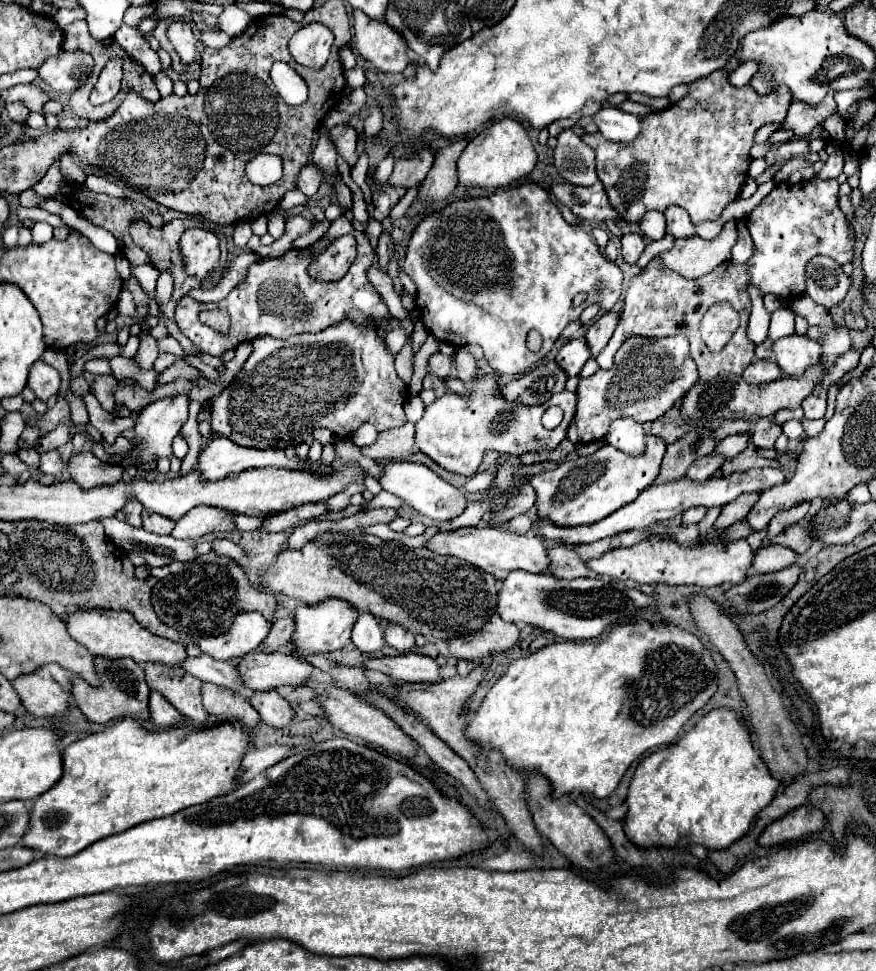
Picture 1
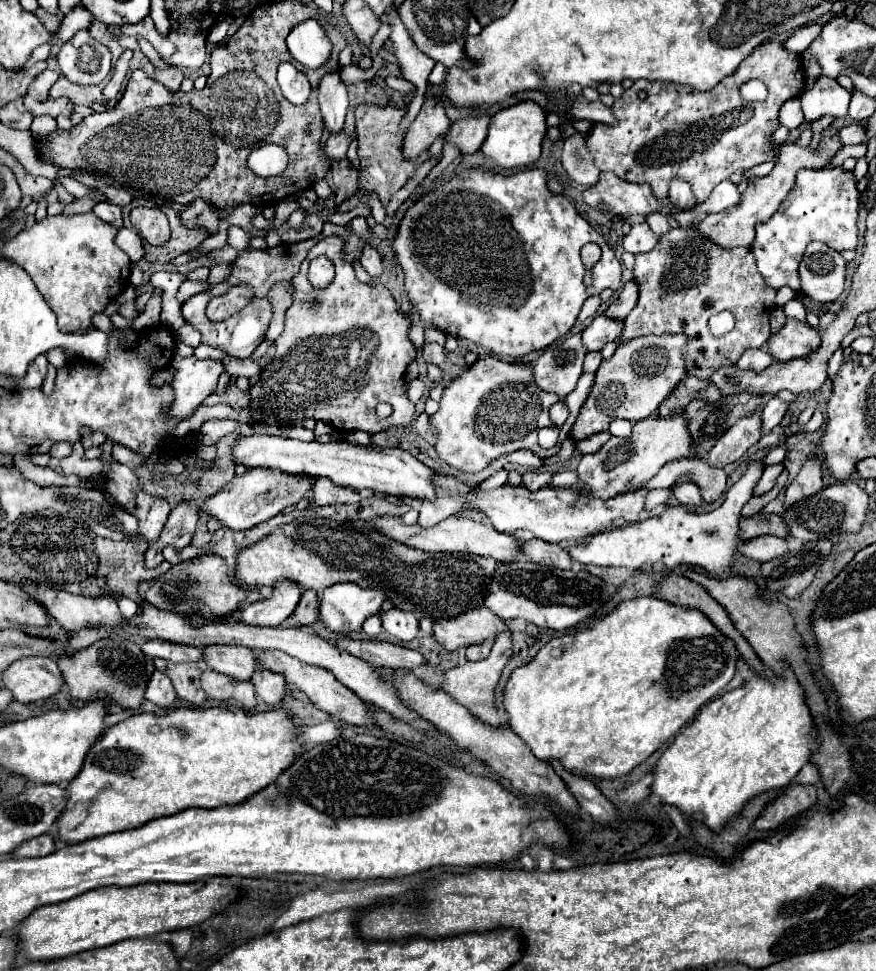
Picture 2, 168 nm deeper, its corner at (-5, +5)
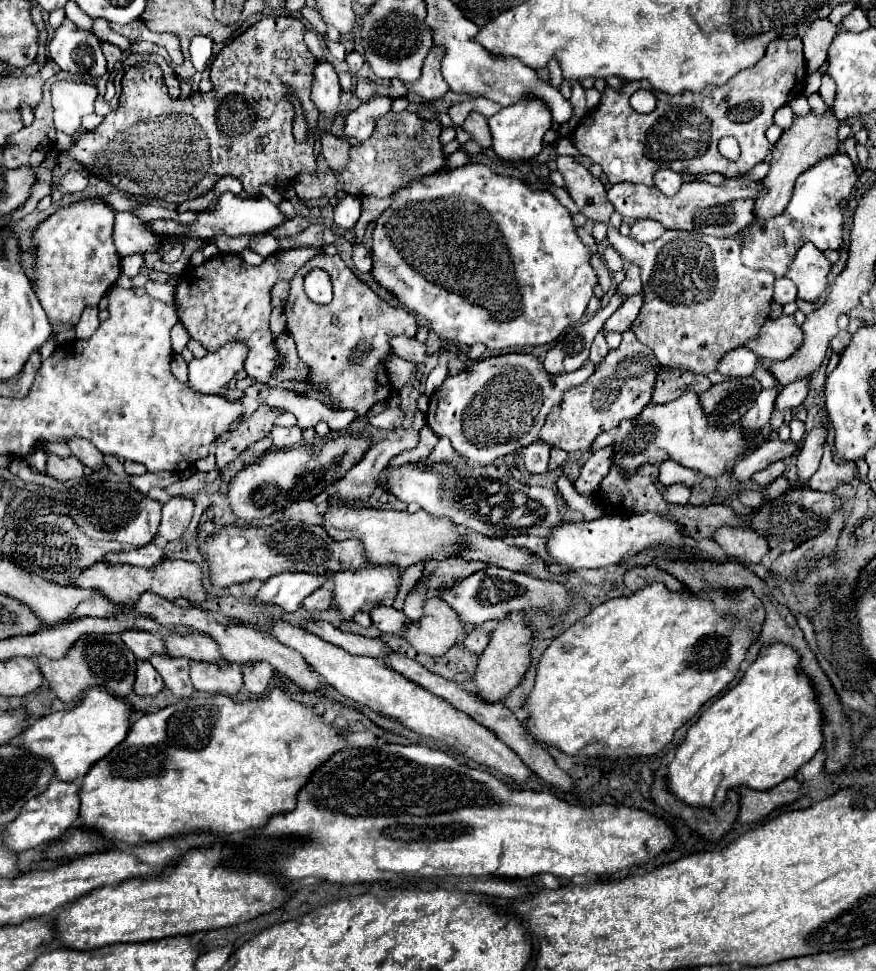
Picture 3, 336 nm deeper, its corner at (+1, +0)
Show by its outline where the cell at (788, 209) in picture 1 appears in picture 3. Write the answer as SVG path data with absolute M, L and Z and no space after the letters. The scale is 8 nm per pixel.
M837 154L829 160L821 160L795 180L795 190L789 206L781 216L767 220L763 226L753 226L743 240L741 260L747 268L769 270L775 278L783 278L795 252L805 244L813 242L821 252L839 250L843 244L843 212L841 204L849 196L857 182L857 172L845 154Z

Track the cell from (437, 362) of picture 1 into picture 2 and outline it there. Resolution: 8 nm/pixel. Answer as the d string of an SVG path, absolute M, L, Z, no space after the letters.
M425 343L423 349L421 349L421 353L423 353L423 359L427 363L441 365L445 361L445 349L441 345L437 345L437 343Z

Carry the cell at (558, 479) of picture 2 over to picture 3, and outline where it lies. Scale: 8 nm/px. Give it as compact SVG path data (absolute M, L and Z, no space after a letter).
M663 462L659 464L659 482L663 486L671 486L671 484L685 484L685 486L699 486L703 482L703 474L693 472L691 468L685 468L677 462Z

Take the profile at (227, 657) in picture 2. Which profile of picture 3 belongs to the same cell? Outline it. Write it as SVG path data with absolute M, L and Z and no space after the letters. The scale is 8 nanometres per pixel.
M167 636L163 638L169 656L187 658L191 662L209 662L223 664L223 656L219 654L219 644L205 636Z

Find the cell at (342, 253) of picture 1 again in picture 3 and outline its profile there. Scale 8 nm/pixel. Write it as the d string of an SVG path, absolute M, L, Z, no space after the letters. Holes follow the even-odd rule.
M327 254L311 258L293 276L289 300L283 312L287 316L287 332L297 344L297 354L309 368L307 378L303 378L303 384L309 386L309 390L303 390L305 396L325 402L329 408L355 410L359 416L367 414L375 402L389 400L391 382L387 360L393 356L389 340L395 336L415 336L417 322L413 314L405 308L389 306L359 280L339 256ZM311 268L323 268L331 274L333 300L327 306L317 306L303 290L303 278ZM323 390L327 390L329 396L325 396Z

